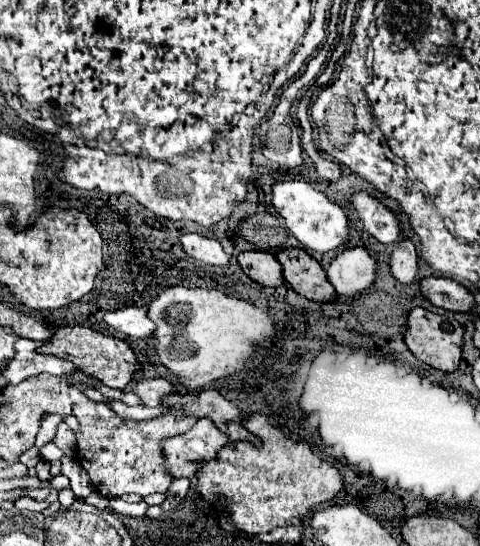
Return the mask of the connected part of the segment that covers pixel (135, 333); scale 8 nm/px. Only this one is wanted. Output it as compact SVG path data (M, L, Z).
M127 307L111 311L103 317L105 325L127 335L127 337L149 337L153 333L153 323L145 317L147 307Z

